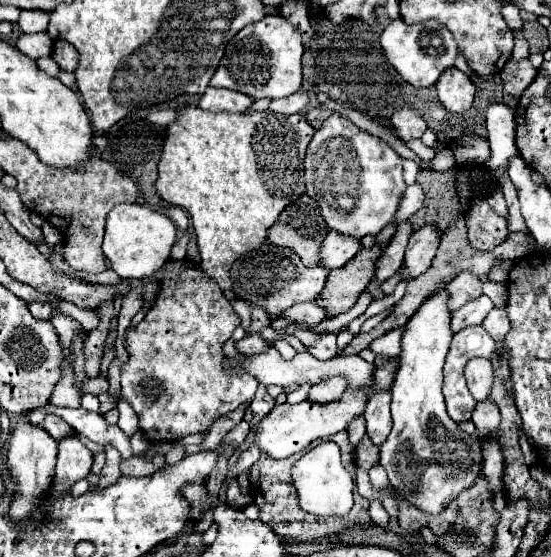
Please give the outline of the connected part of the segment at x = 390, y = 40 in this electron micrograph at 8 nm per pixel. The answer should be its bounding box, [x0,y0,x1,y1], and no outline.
[381,18,459,88]

